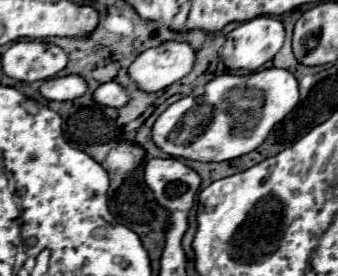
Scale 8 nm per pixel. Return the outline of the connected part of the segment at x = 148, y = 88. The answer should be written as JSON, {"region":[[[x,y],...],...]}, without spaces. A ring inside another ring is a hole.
{"region":[[[166,41],[140,53],[128,67],[128,75],[140,91],[156,93],[186,77],[194,67],[194,57],[194,49],[188,43]]]}

